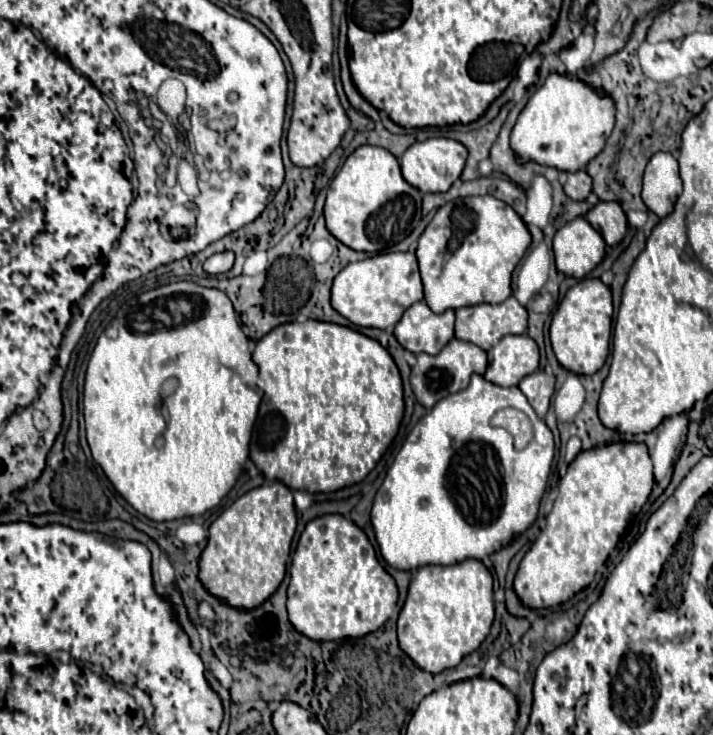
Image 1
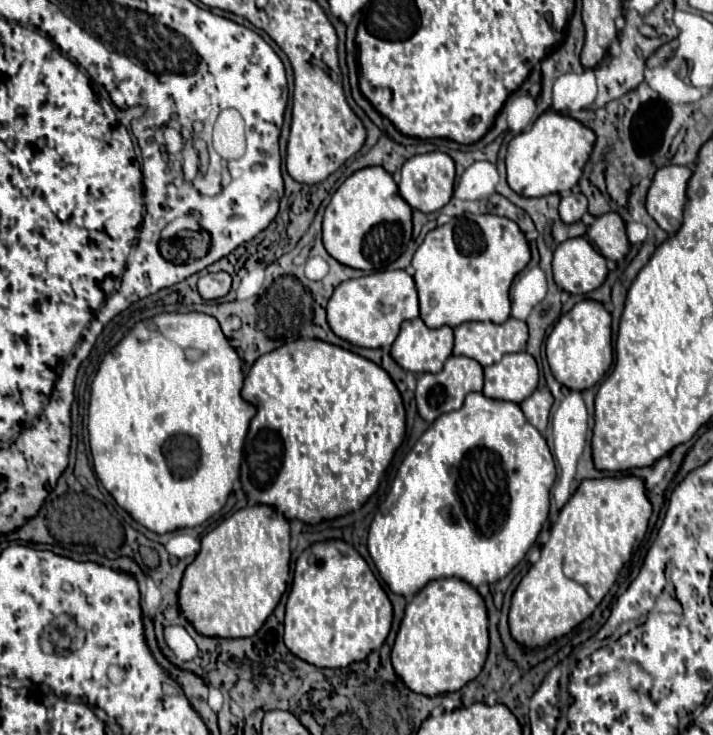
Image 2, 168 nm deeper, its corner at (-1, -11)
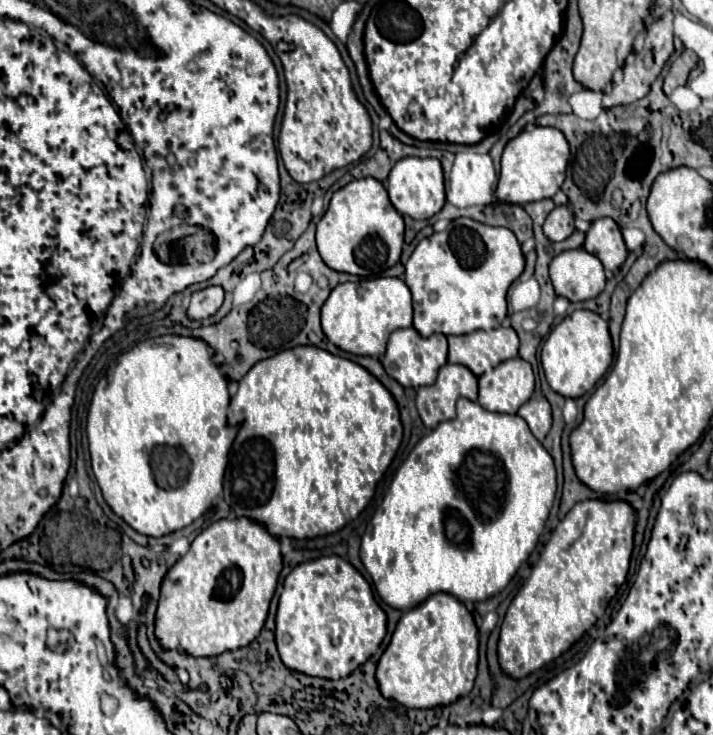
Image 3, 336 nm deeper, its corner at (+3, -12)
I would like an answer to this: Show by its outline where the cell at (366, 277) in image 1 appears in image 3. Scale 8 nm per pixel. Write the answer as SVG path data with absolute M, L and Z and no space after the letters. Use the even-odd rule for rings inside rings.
M371 278L363 282L345 282L333 288L321 308L321 326L329 342L357 356L379 358L385 352L389 334L399 328L409 328L413 322L411 292L399 278Z

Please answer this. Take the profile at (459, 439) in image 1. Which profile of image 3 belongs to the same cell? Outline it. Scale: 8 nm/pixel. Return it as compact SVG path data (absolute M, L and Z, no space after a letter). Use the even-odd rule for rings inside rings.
M459 398L457 400L457 418L449 420L449 422L441 422L435 430L431 430L425 438L421 438L417 442L417 446L411 450L411 454L407 456L407 460L397 470L397 474L389 486L389 492L383 498L383 506L377 508L375 516L371 518L367 530L361 538L361 562L363 562L365 570L369 572L379 598L385 604L389 604L391 608L397 608L403 612L419 606L423 600L427 600L427 596L433 596L435 592L447 592L447 594L455 596L459 602L483 602L487 598L499 594L509 584L509 580L515 576L519 566L527 560L527 556L533 552L533 548L539 540L539 534L545 528L547 516L551 512L555 490L557 490L557 482L555 482L553 458L539 444L539 440L535 440L535 436L527 428L527 422L521 416L489 412L489 410L481 408L477 402Z

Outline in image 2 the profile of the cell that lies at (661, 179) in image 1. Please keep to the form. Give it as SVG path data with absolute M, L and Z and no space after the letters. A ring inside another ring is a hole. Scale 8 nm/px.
M665 165L661 167L647 193L647 213L657 221L661 229L669 235L679 231L683 221L685 187L691 177L691 169L685 165Z

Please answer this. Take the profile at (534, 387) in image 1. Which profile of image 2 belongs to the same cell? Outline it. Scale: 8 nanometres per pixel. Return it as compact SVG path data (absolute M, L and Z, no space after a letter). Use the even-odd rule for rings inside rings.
M537 389L527 399L521 401L521 409L523 409L527 421L541 433L547 429L551 405L553 405L553 395L549 389Z

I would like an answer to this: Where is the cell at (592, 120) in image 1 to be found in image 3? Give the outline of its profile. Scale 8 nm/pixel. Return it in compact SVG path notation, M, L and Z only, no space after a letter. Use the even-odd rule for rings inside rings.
M535 126L531 132L521 132L509 140L501 156L501 174L495 188L495 198L507 204L529 204L543 198L551 198L559 192L569 160L569 144L557 128Z

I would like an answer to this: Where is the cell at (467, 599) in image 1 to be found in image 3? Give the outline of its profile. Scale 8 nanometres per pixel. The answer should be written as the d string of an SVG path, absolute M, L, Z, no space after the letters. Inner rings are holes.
M433 594L427 598L427 604L423 602L413 610L407 610L397 622L391 644L377 662L375 678L379 690L383 696L387 696L387 700L395 700L407 708L417 710L453 704L473 688L473 680L477 676L477 646L477 628L471 612L467 612L467 608L451 594Z

